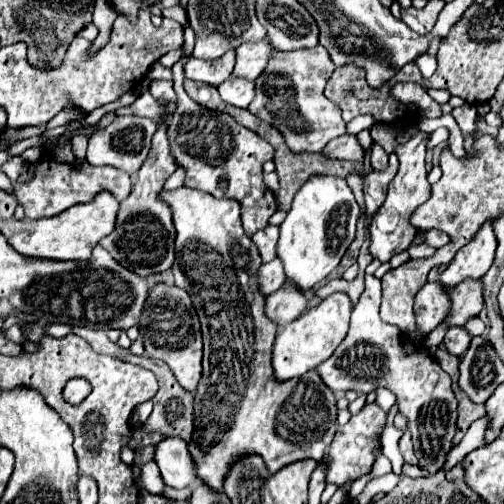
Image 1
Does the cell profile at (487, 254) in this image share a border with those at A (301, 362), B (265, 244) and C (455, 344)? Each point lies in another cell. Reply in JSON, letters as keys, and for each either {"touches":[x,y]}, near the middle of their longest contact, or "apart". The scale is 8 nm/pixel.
{"A":"apart","B":"apart","C":"apart"}

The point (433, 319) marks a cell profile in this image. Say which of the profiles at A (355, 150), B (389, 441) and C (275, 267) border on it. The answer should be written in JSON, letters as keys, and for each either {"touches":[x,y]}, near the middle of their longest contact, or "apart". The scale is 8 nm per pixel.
{"A":"apart","B":"apart","C":"apart"}

